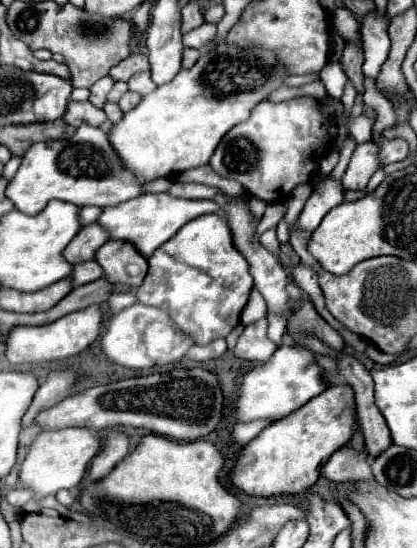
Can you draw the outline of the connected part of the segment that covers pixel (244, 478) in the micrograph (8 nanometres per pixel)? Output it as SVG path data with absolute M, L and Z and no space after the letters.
M348 384L330 386L322 396L264 428L254 440L250 440L232 470L232 484L254 496L306 492L318 480L320 466L324 466L338 448L346 446L354 432L356 404L352 388Z

